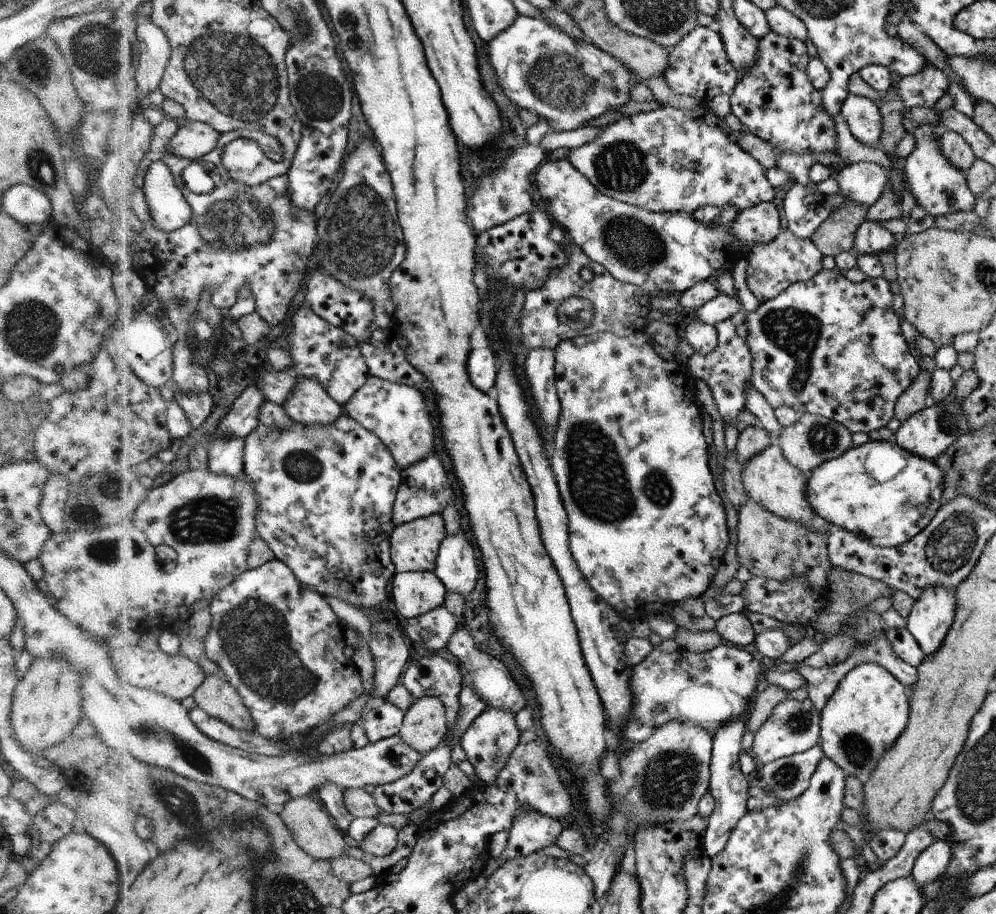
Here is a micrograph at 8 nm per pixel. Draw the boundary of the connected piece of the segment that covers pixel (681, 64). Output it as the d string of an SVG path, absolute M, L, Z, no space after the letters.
M698 26L675 49L668 51L668 68L664 78L674 94L700 98L705 105L722 94L731 94L739 83L739 73L728 59L726 44L719 33Z

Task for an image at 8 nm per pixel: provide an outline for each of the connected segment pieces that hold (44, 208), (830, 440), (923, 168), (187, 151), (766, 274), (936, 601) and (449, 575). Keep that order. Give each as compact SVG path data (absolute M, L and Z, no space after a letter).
M16 184L6 190L1 211L24 225L44 225L52 220L52 204L48 196L28 184Z
M810 413L801 414L795 424L783 428L778 441L777 444L782 448L788 463L798 468L804 474L809 474L808 478L820 466L832 459L843 456L853 447L852 433L848 431L846 426L842 426L842 424L834 422L834 420L824 418L823 415Z
M924 124L912 131L916 146L902 164L906 186L914 196L916 206L923 207L934 218L959 211L972 211L976 198L967 184L966 174L948 162L940 150L939 137L943 127Z
M188 121L173 138L171 150L178 156L198 161L218 148L223 133L204 121Z
M784 230L773 242L751 246L746 266L748 288L760 303L771 301L799 281L815 278L823 270L822 258L822 252L810 238L799 238L792 230Z
M934 586L914 602L906 628L926 656L938 653L943 647L955 623L957 609L955 590L944 590L942 586Z
M462 534L448 535L439 546L439 558L434 574L442 581L448 592L468 596L478 580L478 566L472 546Z

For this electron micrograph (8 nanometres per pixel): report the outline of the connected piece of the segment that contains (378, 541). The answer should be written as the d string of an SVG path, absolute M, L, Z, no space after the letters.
M349 413L345 414L345 417L340 419L334 425L307 425L302 424L301 422L294 421L290 428L284 430L278 430L276 427L271 427L262 423L252 434L246 439L247 448L245 450L245 467L246 467L246 476L248 480L251 480L254 483L256 492L259 494L259 514L258 514L258 522L259 522L259 533L272 545L274 552L277 554L277 558L287 562L292 570L295 570L296 576L307 586L315 591L321 592L323 595L329 597L336 596L337 598L342 598L349 603L352 603L357 608L371 615L372 619L382 619L384 618L382 614L382 610L384 610L384 606L388 606L388 602L392 602L392 590L388 590L388 586L392 586L393 578L396 576L396 565L395 562L392 562L392 533L394 532L394 504L395 498L398 496L399 486L403 482L403 478L405 477L403 474L403 470L400 468L398 463L395 461L394 456L392 456L391 451L388 450L388 446L382 442L381 438L376 436L372 431L368 430L367 426L364 426L359 420L356 420Z

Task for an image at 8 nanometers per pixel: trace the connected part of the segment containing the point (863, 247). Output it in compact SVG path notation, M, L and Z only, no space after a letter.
M865 220L856 232L854 250L856 254L884 253L884 250L894 249L898 243L899 236L894 236L882 226L880 221Z

